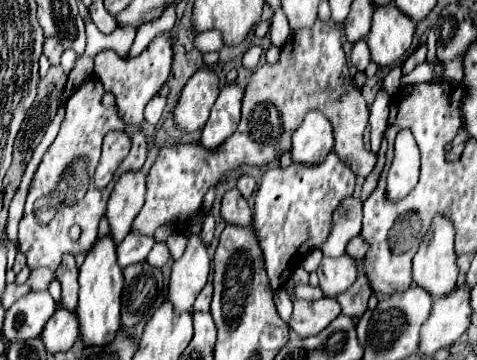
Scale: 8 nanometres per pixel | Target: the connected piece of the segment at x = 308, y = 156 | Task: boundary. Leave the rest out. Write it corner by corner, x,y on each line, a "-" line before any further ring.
312,111
292,137
292,161
300,165
318,165
334,147
334,135
330,121
320,113

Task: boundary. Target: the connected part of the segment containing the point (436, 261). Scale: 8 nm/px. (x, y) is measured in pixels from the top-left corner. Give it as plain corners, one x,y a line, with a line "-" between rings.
436,217
428,235
424,237
418,253
414,255
414,277
412,283
424,287
432,299
440,299
450,295
456,289
458,267
456,267
456,253
454,253
454,227
446,217

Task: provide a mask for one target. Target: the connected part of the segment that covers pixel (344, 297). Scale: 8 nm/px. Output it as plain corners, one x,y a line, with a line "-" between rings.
360,271
356,283
348,291
340,293
336,299
338,299
338,303
342,303
342,313
344,315
348,315
348,317
360,317
366,311
370,295
372,295
370,281
368,281
366,273

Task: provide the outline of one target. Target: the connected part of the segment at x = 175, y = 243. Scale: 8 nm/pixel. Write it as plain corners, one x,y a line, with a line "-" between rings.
174,233
167,239
167,247
171,253
171,257
176,260
179,259
186,249
188,239
181,234

